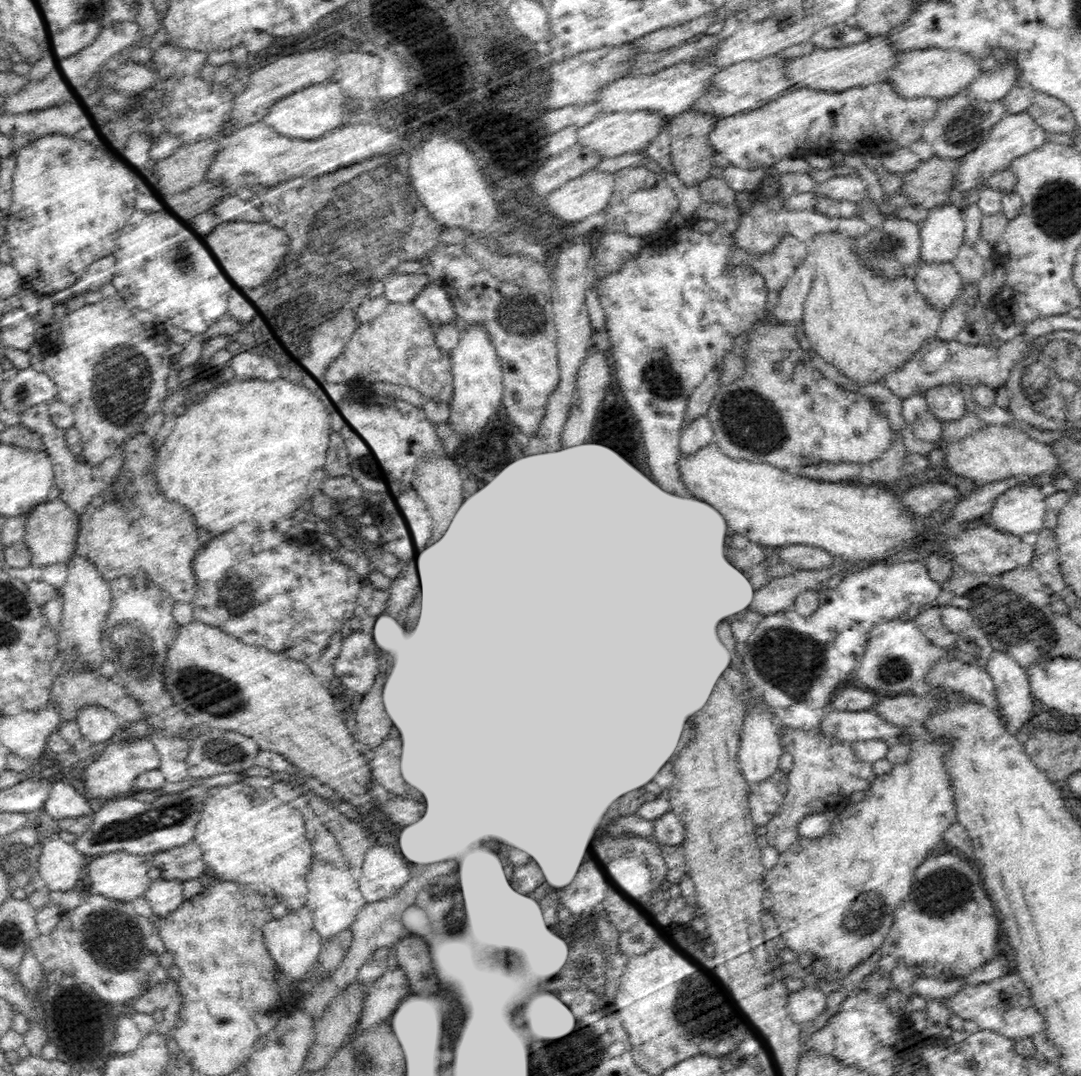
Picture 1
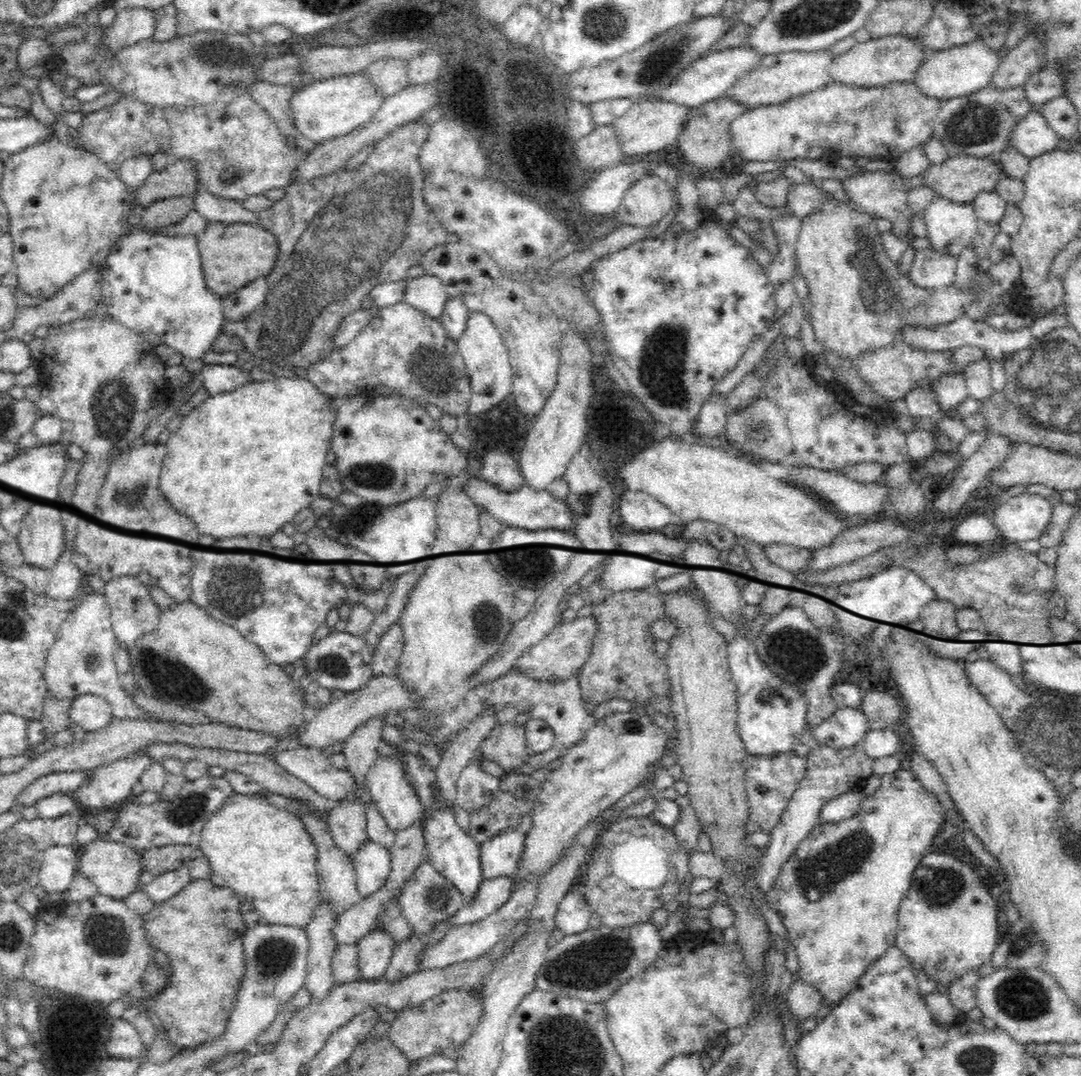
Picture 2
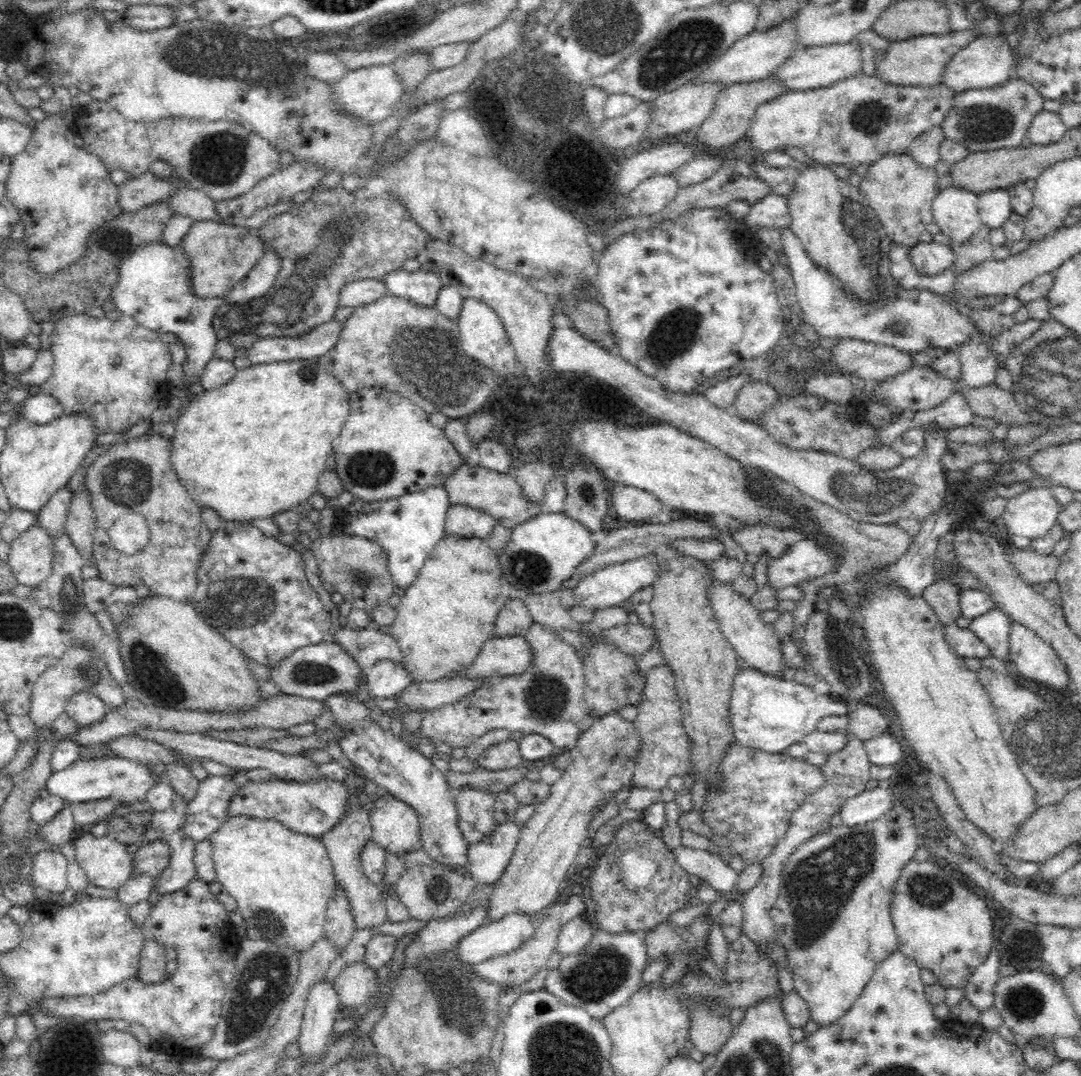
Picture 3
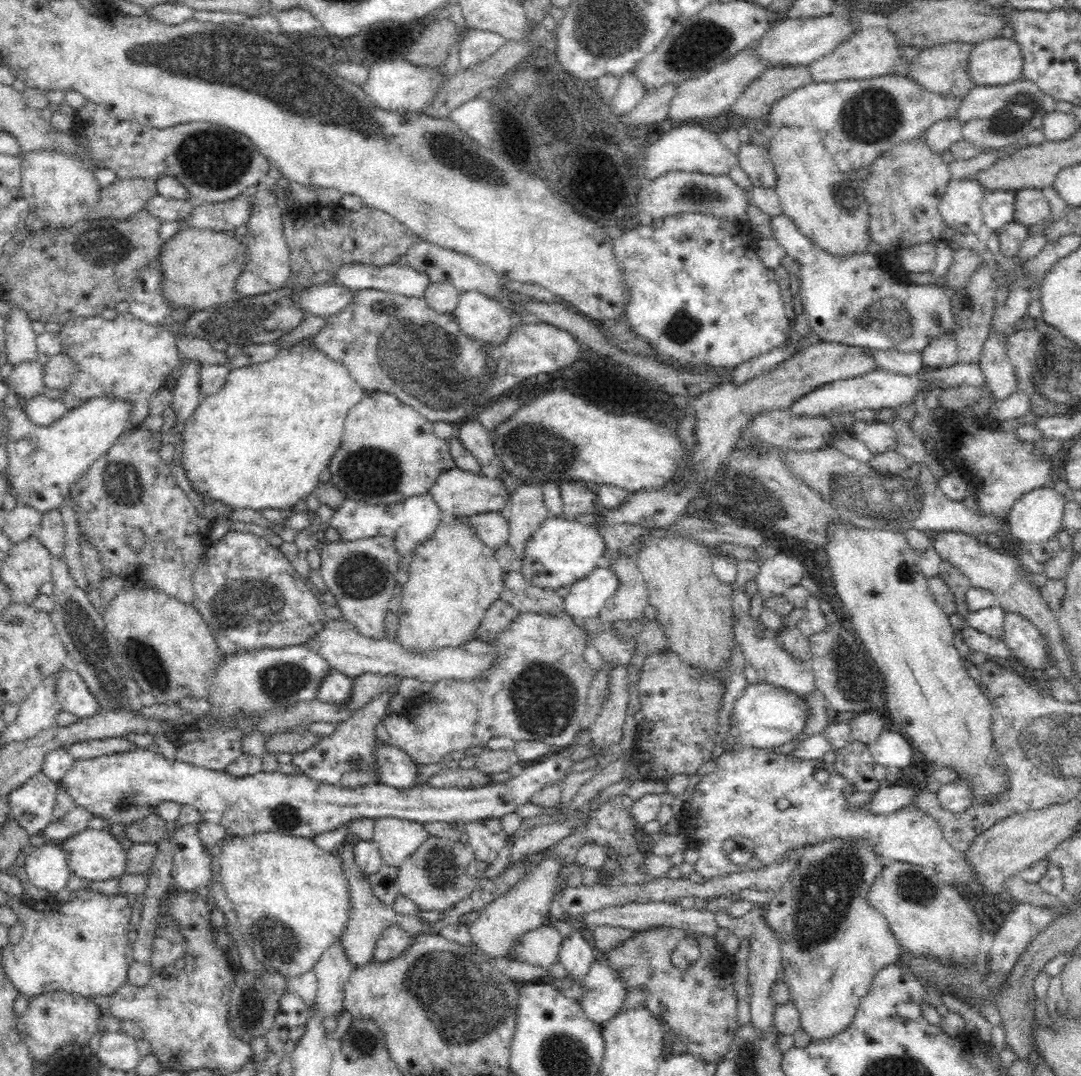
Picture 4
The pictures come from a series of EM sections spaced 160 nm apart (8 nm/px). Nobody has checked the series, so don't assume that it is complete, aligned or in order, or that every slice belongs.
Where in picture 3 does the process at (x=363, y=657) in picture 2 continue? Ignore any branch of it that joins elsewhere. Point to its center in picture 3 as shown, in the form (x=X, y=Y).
(x=313, y=672)

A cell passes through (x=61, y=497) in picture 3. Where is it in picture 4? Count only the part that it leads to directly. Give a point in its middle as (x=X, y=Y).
(x=52, y=534)

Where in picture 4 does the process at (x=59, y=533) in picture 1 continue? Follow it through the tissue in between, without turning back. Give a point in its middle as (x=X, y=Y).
(x=29, y=566)

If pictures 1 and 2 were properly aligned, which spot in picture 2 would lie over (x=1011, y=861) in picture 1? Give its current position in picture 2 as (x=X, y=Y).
(x=1016, y=855)

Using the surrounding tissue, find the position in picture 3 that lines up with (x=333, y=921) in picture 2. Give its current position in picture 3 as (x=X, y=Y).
(x=333, y=924)

